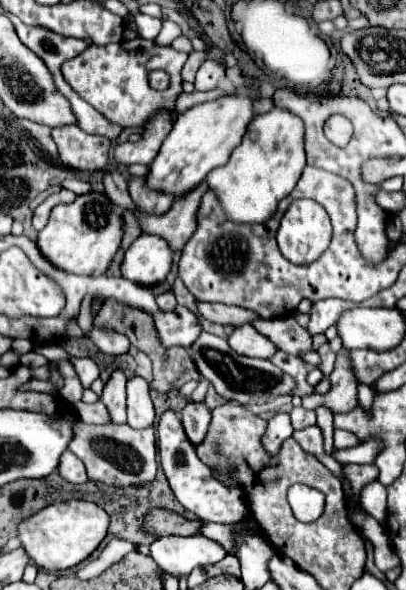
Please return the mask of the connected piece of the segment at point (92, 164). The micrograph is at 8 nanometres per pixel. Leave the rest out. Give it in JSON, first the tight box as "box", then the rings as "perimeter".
{"box":[52,126,112,170],"perimeter":[[[76,126],[52,128],[52,138],[58,146],[60,160],[74,170],[104,170],[112,142],[106,136],[84,134]]]}

